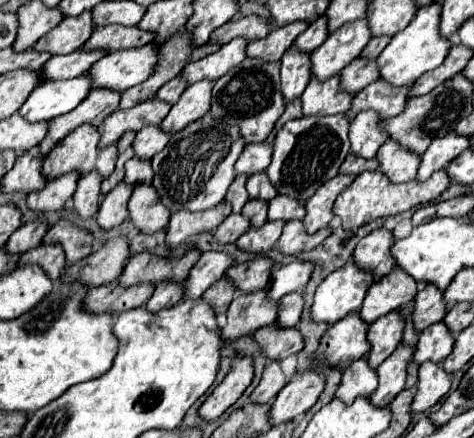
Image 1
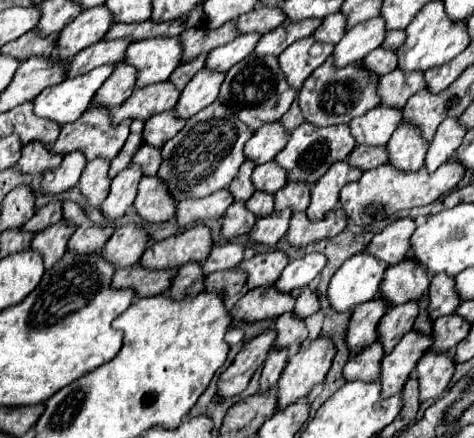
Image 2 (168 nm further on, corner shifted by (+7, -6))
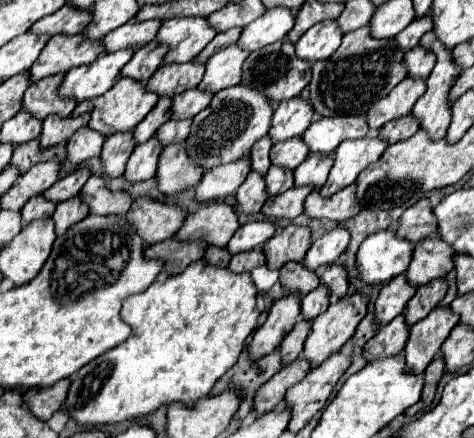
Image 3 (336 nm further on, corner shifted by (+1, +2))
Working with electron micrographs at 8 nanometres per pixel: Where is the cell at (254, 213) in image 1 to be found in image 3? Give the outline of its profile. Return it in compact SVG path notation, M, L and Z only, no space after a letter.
M271 166L267 176L265 176L265 182L267 182L267 194L277 196L293 186L293 172L283 170L279 166Z

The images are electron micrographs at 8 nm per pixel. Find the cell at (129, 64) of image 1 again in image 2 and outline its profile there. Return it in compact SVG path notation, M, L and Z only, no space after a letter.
M147 38L129 46L123 62L137 68L137 88L165 82L181 64L181 40L175 38Z

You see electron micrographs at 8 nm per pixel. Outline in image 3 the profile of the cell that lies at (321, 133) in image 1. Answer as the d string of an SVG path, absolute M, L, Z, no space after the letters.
M333 116L313 122L301 134L301 138L307 144L309 152L331 154L343 140L365 138L367 132L369 126L365 122L365 116Z

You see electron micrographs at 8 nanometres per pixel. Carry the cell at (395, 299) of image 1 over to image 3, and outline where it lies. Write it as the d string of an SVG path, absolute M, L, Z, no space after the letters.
M439 236L425 238L415 246L409 268L405 270L405 278L409 284L425 286L431 280L443 278L447 276L447 272L451 272L451 258L451 248L447 248L447 244L439 240Z

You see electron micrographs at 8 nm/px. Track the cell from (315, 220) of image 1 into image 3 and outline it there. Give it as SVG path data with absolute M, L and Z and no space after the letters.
M373 134L361 140L347 140L339 144L333 154L333 168L329 172L329 178L321 188L321 196L329 198L345 186L353 184L367 166L379 160L385 148L387 146L383 144L383 140L375 140Z

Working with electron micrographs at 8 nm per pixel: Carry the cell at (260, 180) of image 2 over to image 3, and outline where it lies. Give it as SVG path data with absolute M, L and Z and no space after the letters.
M291 138L279 144L273 144L271 148L271 164L277 164L279 168L285 170L295 170L305 158L307 158L307 148L303 148L303 142L299 138Z

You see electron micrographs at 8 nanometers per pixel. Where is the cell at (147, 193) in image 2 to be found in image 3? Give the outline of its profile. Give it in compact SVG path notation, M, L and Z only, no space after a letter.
M171 144L167 146L157 164L157 188L165 196L175 196L195 184L199 184L203 172L199 166L193 164L185 152L185 144Z

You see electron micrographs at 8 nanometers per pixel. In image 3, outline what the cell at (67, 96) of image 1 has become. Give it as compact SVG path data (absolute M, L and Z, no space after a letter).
M117 50L111 54L99 56L95 62L73 68L65 74L61 86L57 88L57 94L61 98L73 98L75 102L91 100L101 94L105 94L119 78L119 70L131 60L133 52Z

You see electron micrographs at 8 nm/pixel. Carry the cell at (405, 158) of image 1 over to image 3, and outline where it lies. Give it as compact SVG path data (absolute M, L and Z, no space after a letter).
M425 32L419 46L425 46L436 53L436 64L427 78L427 92L417 100L411 116L419 120L419 128L429 134L429 140L439 140L445 136L451 122L451 108L447 104L447 92L455 80L455 66L451 64L451 50L441 48L433 32Z

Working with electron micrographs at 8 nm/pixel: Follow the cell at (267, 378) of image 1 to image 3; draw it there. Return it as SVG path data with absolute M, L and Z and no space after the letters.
M301 320L301 322L297 322L297 324L293 326L293 330L283 338L283 342L281 342L281 346L279 346L283 364L291 364L291 362L301 354L301 348L303 348L303 342L305 342L309 330L311 330L311 322Z

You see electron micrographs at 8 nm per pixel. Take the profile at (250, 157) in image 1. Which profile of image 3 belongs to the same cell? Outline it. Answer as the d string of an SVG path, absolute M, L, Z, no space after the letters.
M291 98L279 104L273 112L271 118L271 128L269 128L269 138L273 144L291 140L295 136L301 136L307 126L311 124L315 110L311 108L311 102L305 102L301 98Z

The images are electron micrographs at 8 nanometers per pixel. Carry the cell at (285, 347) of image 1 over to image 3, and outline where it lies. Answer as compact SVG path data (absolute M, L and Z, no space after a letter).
M315 288L311 290L307 296L301 298L301 316L305 320L315 320L321 312L325 312L329 306L329 296L327 296L327 290L325 288Z

